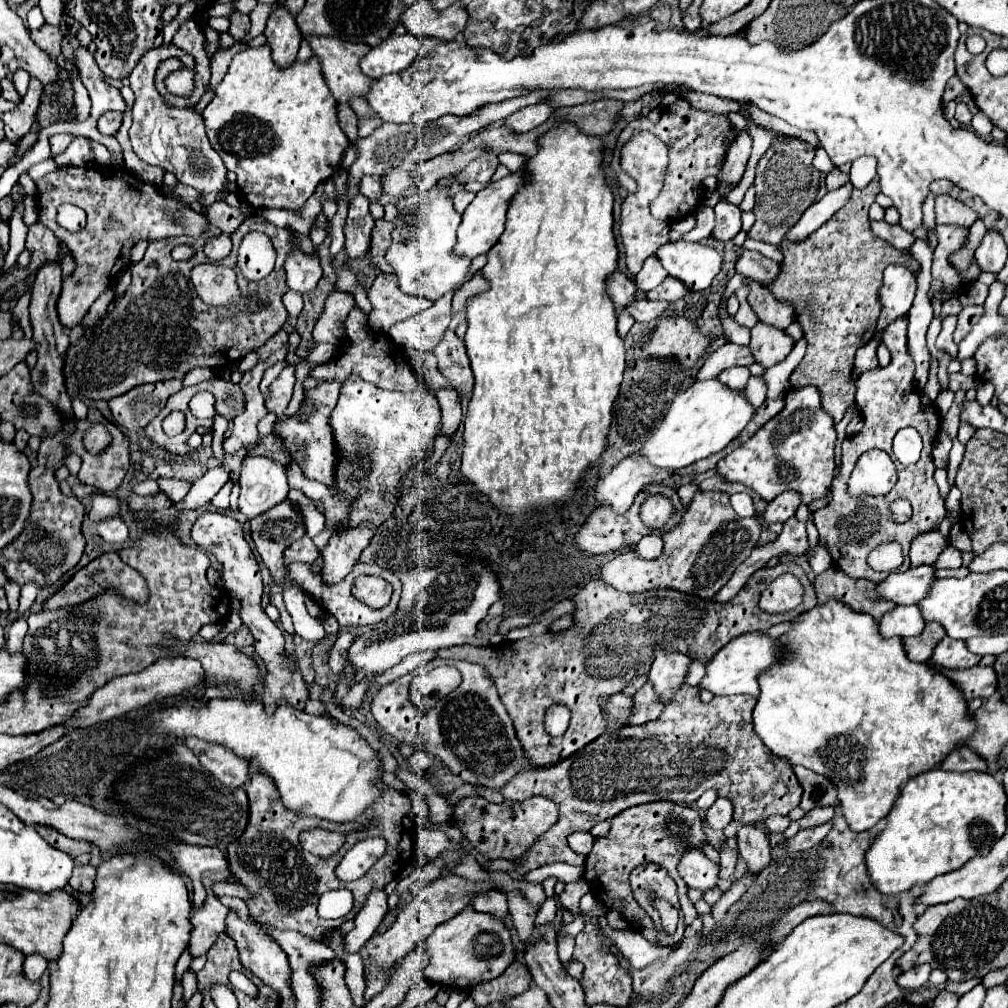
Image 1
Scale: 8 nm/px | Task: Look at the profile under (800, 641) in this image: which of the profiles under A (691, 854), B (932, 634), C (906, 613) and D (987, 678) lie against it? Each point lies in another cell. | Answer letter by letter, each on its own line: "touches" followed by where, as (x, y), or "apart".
A: apart
B: touches (907, 654)
C: touches (885, 638)
D: touches (951, 683)

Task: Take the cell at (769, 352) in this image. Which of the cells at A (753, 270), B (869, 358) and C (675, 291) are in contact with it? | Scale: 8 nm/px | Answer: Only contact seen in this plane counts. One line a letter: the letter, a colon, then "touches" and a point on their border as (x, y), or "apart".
A: apart
B: apart
C: apart

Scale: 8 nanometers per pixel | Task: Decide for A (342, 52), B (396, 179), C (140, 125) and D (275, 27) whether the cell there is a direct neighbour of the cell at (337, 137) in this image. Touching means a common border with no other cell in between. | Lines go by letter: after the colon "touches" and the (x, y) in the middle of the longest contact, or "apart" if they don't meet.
A: touches (324, 79)
B: apart
C: touches (211, 144)
D: touches (274, 61)

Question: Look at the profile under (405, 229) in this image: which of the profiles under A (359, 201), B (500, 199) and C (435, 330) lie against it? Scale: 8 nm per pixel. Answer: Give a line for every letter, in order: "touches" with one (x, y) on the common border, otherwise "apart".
A: apart
B: touches (456, 239)
C: touches (443, 295)

